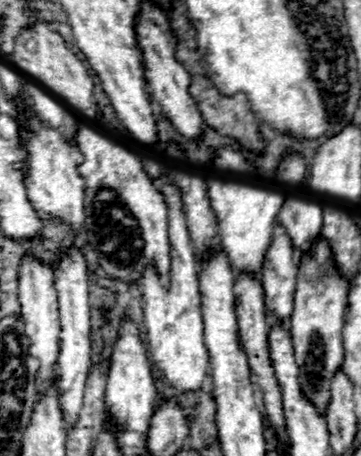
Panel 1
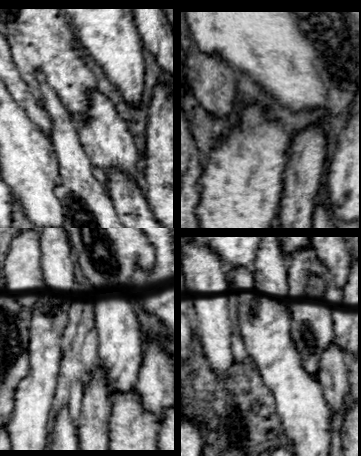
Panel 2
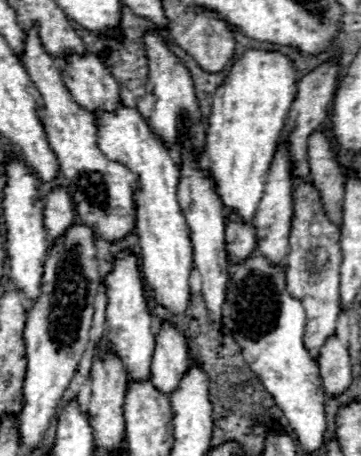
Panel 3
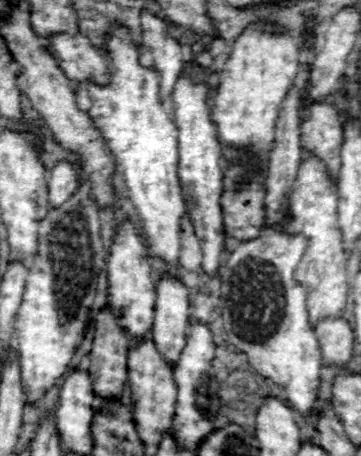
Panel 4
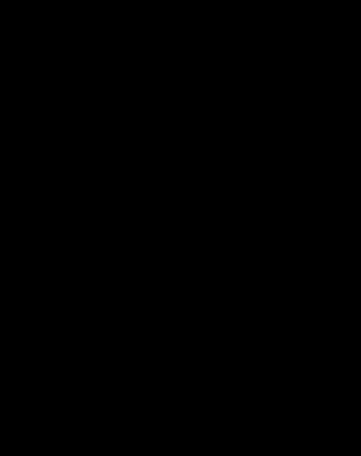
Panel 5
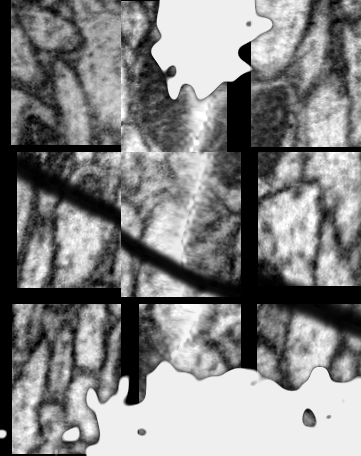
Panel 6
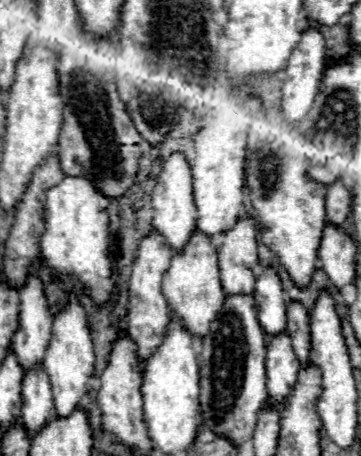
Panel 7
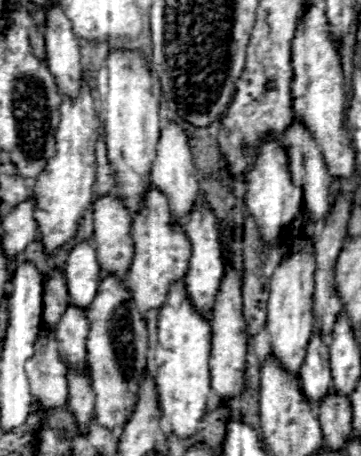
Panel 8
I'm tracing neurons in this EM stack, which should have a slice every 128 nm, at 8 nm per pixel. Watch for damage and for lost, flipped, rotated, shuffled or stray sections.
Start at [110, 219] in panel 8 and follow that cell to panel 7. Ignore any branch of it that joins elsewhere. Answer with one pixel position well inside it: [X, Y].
[237, 260]

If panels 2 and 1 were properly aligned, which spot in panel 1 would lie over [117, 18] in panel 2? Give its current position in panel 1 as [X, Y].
[104, 23]

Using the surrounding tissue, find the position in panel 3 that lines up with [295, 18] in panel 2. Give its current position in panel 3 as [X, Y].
[293, 0]

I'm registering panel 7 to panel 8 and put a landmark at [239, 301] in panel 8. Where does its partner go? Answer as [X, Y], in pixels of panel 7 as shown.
[112, 298]

